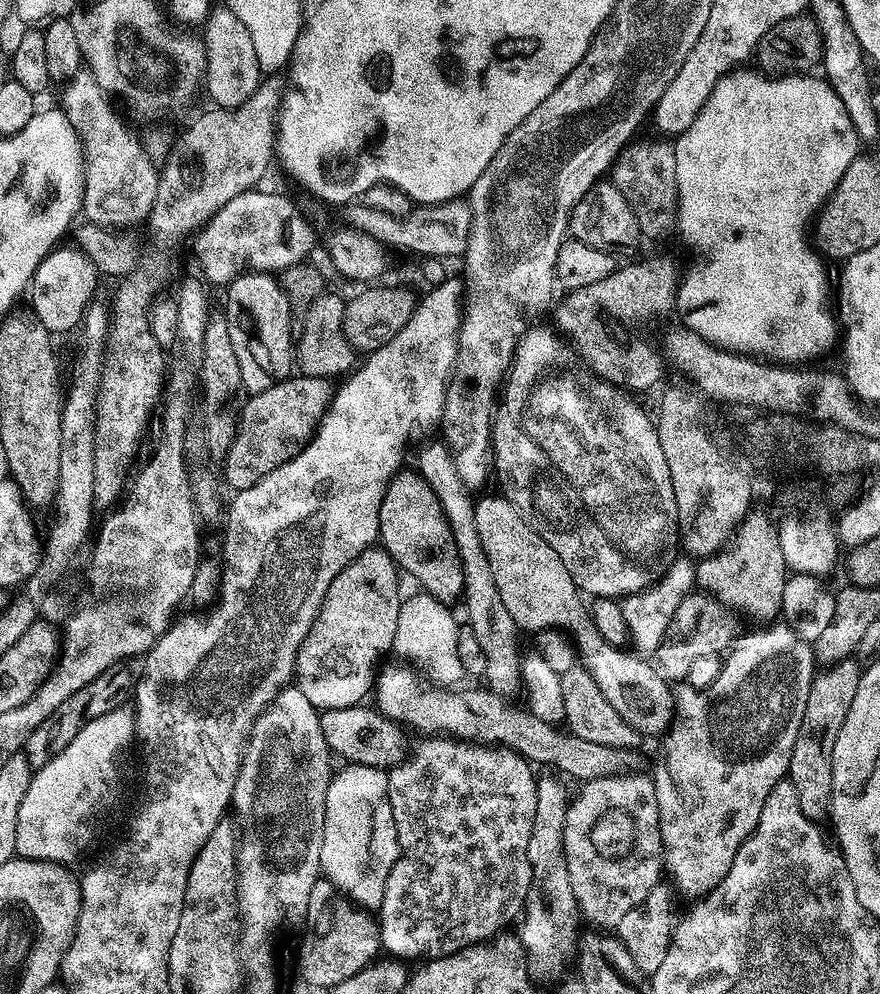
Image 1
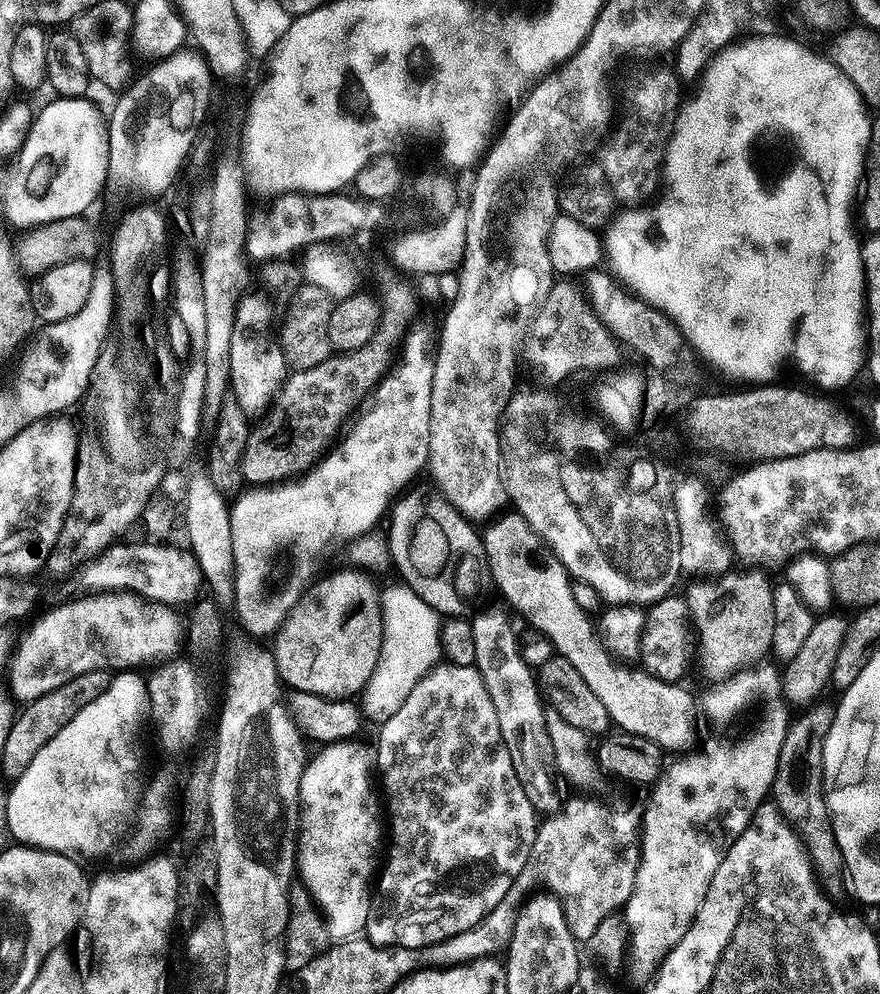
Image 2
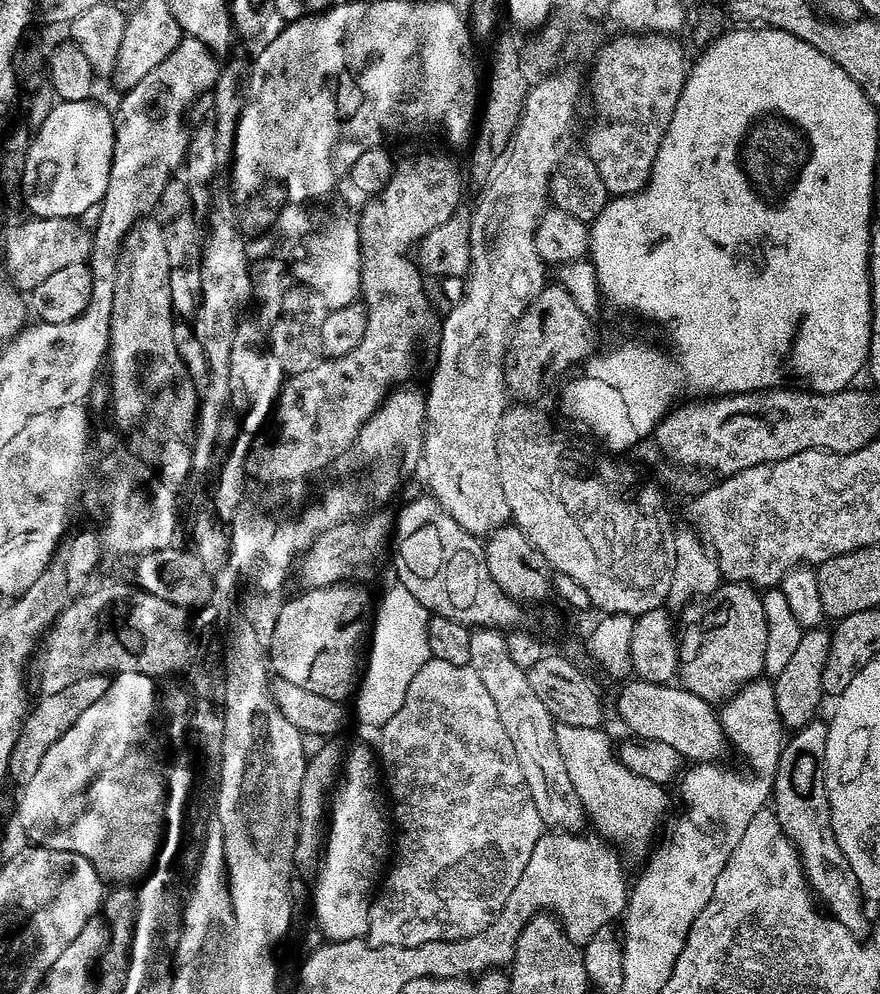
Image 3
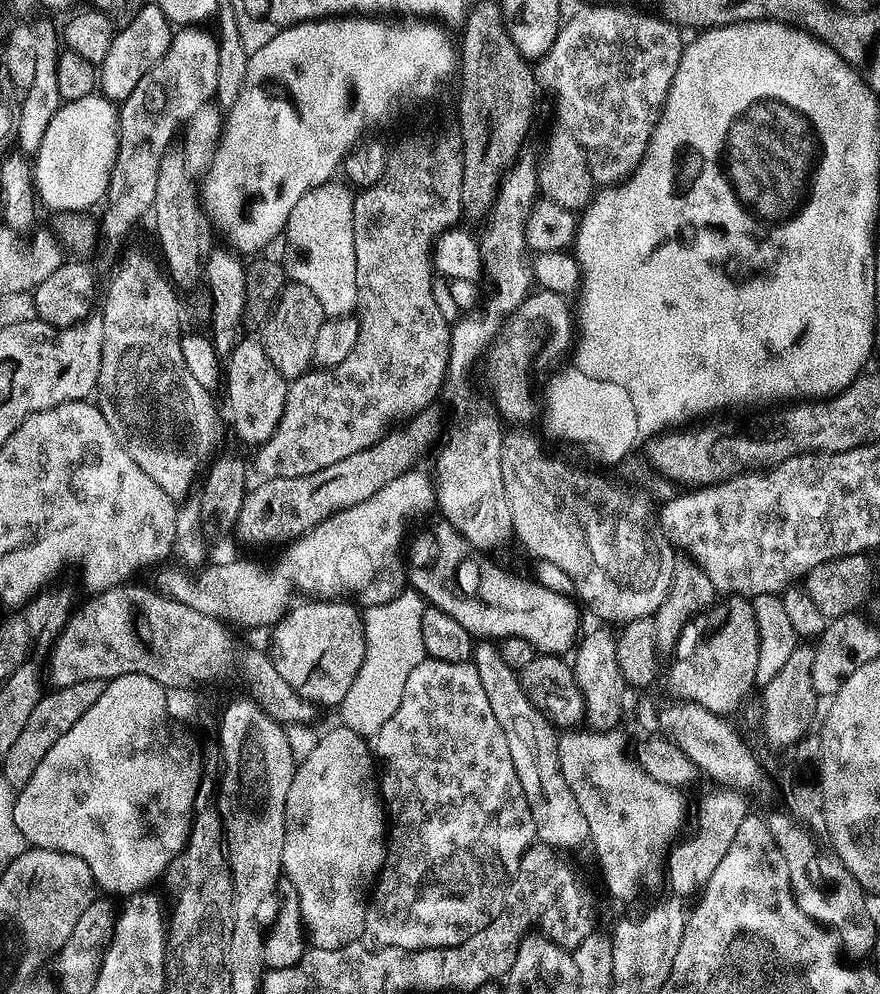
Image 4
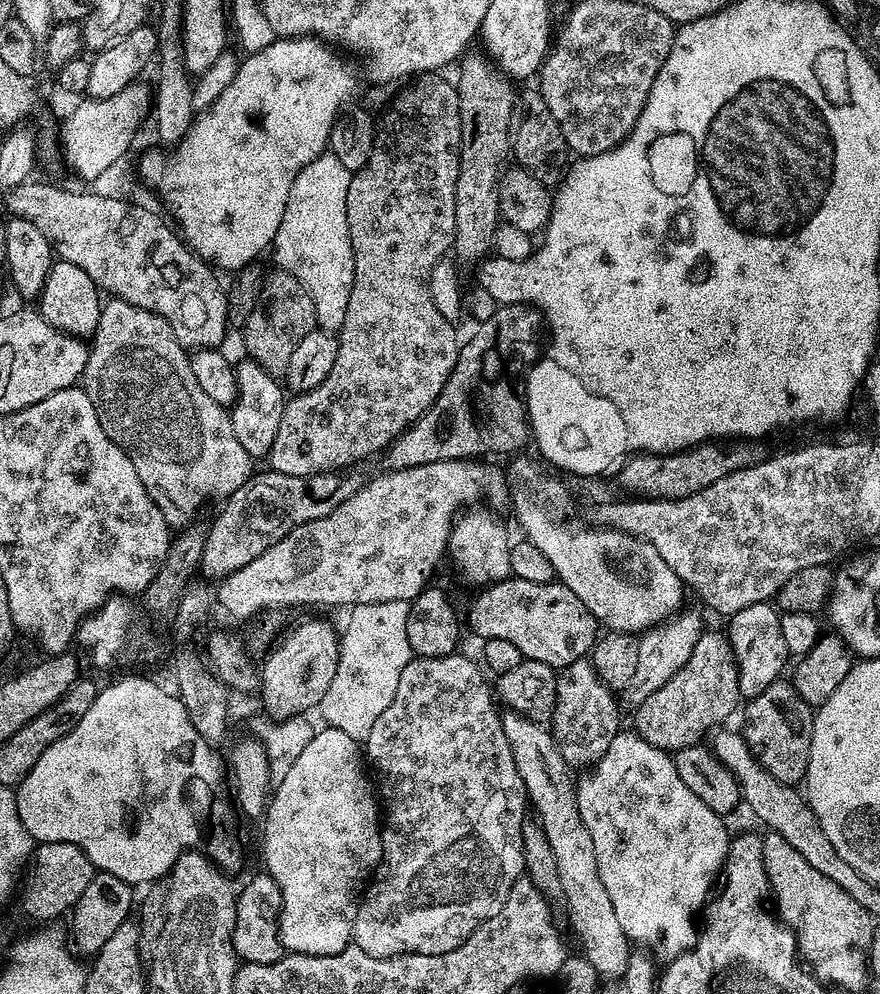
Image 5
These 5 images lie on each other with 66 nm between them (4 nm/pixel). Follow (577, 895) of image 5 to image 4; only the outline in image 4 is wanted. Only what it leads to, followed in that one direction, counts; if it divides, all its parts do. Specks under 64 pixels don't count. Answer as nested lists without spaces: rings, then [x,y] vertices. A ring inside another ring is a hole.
[[[477,643],[474,648],[474,663],[478,670],[478,678],[482,678],[482,687],[486,690],[490,710],[494,710],[494,718],[498,718],[502,726],[502,734],[506,734],[510,758],[514,758],[514,770],[518,770],[518,782],[522,782],[522,790],[526,794],[526,802],[534,818],[536,840],[553,850],[580,848],[583,844],[585,847],[590,840],[586,818],[582,809],[578,807],[578,798],[574,798],[560,769],[557,729],[520,689],[517,669],[502,662],[495,643]]]

